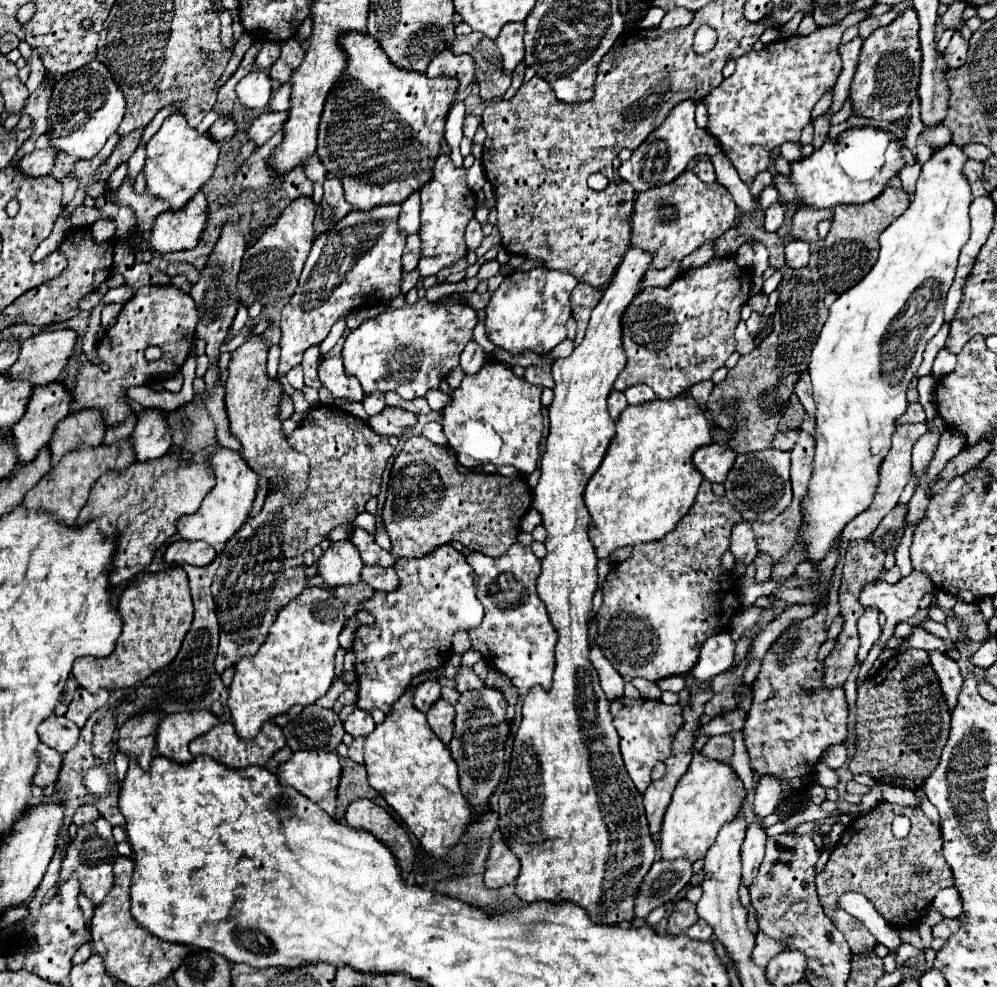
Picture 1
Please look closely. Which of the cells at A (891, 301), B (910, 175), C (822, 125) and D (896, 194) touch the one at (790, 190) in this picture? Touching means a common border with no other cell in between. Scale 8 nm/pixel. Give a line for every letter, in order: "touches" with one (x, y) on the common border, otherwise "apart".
A: apart
B: touches (900, 169)
C: touches (821, 144)
D: touches (862, 203)

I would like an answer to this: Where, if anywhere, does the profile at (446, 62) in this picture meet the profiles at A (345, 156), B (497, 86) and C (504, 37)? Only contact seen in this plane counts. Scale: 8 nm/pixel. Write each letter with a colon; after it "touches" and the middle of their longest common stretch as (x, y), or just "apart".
A: touches (445, 75)
B: touches (469, 55)
C: apart

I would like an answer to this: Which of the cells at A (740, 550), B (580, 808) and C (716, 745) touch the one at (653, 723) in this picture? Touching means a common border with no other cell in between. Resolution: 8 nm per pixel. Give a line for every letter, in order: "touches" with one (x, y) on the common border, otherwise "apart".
A: apart
B: touches (620, 751)
C: apart

